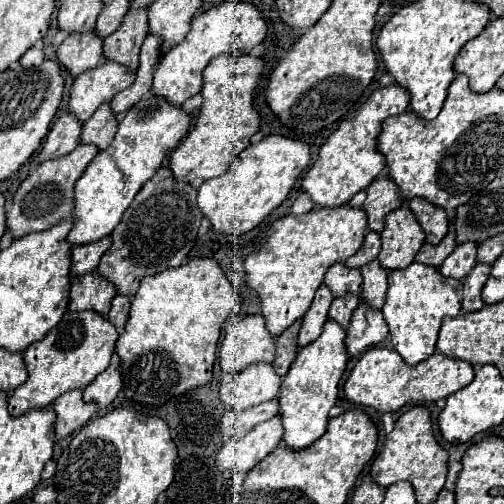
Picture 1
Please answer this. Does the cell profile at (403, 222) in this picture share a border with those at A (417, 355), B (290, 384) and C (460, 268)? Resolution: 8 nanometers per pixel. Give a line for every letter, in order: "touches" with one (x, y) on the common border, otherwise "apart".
A: touches (403, 267)
B: apart
C: apart

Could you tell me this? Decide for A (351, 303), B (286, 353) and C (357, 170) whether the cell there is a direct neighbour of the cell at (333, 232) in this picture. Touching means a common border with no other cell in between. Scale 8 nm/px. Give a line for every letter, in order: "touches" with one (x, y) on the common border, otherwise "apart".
A: apart
B: touches (287, 328)
C: touches (332, 207)

